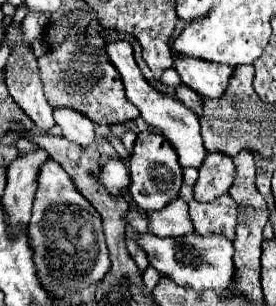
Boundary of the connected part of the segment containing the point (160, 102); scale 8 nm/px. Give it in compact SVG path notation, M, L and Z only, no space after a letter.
M115 40L115 42L109 42L105 46L105 52L109 56L109 62L117 68L121 80L123 80L123 86L125 86L125 92L127 92L127 100L131 104L135 104L141 112L141 118L151 124L153 128L157 128L165 138L169 138L169 142L173 144L173 148L177 150L177 156L179 156L179 164L185 168L185 166L191 166L191 168L199 168L203 164L203 158L207 156L207 152L203 150L203 140L201 140L201 134L199 134L199 120L197 116L187 108L183 106L179 100L173 100L165 94L159 94L155 88L151 88L145 78L141 76L141 70L133 58L133 48L129 42L125 40Z

